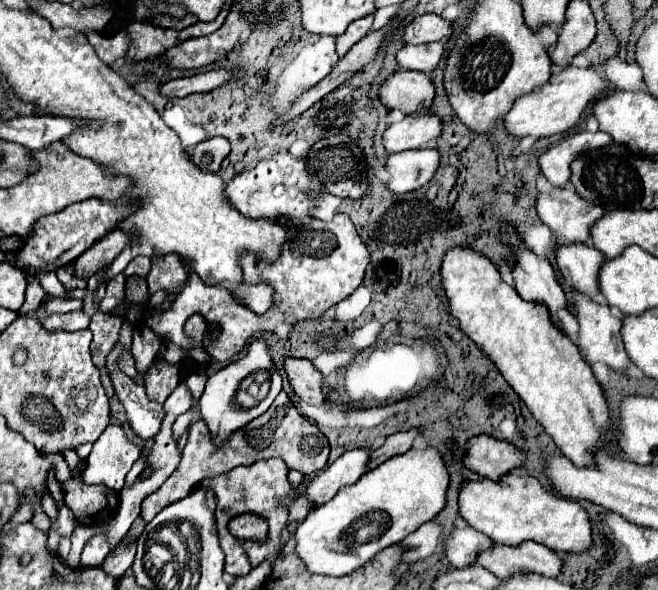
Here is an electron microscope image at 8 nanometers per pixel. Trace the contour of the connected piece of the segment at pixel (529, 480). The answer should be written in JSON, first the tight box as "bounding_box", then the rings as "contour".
{"bounding_box":[458,473,592,555],"contour":[[[510,473],[510,475],[504,475],[500,481],[490,481],[490,479],[466,481],[460,489],[458,505],[460,505],[462,519],[466,519],[476,531],[484,533],[486,537],[490,537],[494,543],[500,543],[500,545],[518,547],[524,541],[536,541],[562,555],[564,553],[582,553],[592,547],[592,523],[590,523],[586,509],[578,501],[554,493],[550,487],[542,485],[532,475],[520,477],[520,475]]]}

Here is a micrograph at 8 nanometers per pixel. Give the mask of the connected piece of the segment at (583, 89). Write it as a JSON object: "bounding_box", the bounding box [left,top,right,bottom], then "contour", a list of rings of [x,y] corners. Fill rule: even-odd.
{"bounding_box":[506,67,608,137],"contour":[[[566,67],[558,75],[552,75],[552,79],[542,85],[542,89],[536,89],[534,93],[520,97],[512,109],[510,115],[506,115],[506,131],[514,137],[548,137],[554,133],[564,133],[570,127],[574,127],[588,105],[598,101],[600,97],[608,95],[608,81],[600,77],[600,73],[594,67]]]}

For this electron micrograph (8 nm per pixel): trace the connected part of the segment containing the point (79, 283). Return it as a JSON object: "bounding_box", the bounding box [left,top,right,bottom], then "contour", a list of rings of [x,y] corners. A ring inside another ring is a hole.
{"bounding_box":[56,263,87,290],"contour":[[[70,263],[58,267],[58,269],[56,269],[56,275],[58,275],[60,283],[62,283],[67,290],[87,288],[87,280],[76,277],[76,275],[74,275],[74,269],[70,269]]]}

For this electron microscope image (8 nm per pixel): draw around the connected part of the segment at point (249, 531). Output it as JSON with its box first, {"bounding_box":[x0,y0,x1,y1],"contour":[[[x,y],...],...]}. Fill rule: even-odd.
{"bounding_box":[228,513,268,543],"contour":[[[254,513],[234,517],[228,523],[228,529],[232,531],[234,537],[238,537],[242,541],[264,543],[268,539],[268,521],[260,515],[254,515]]]}

